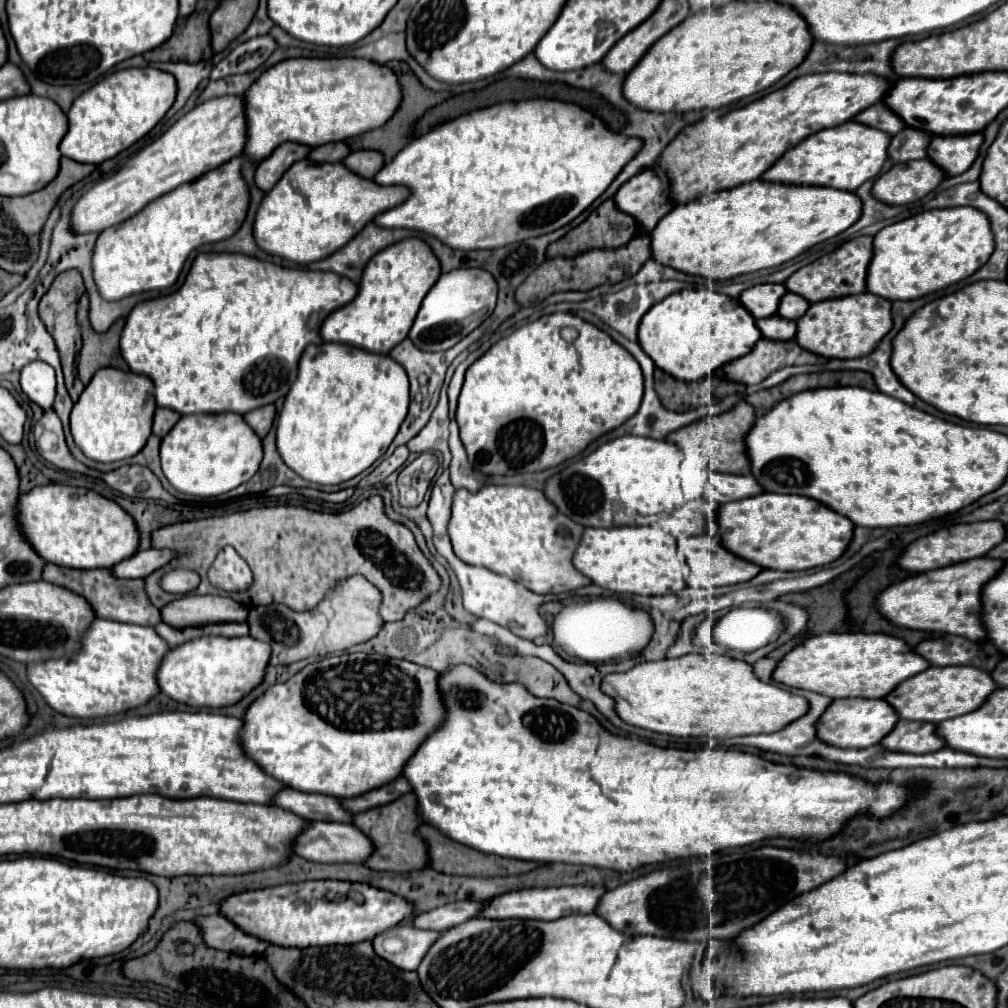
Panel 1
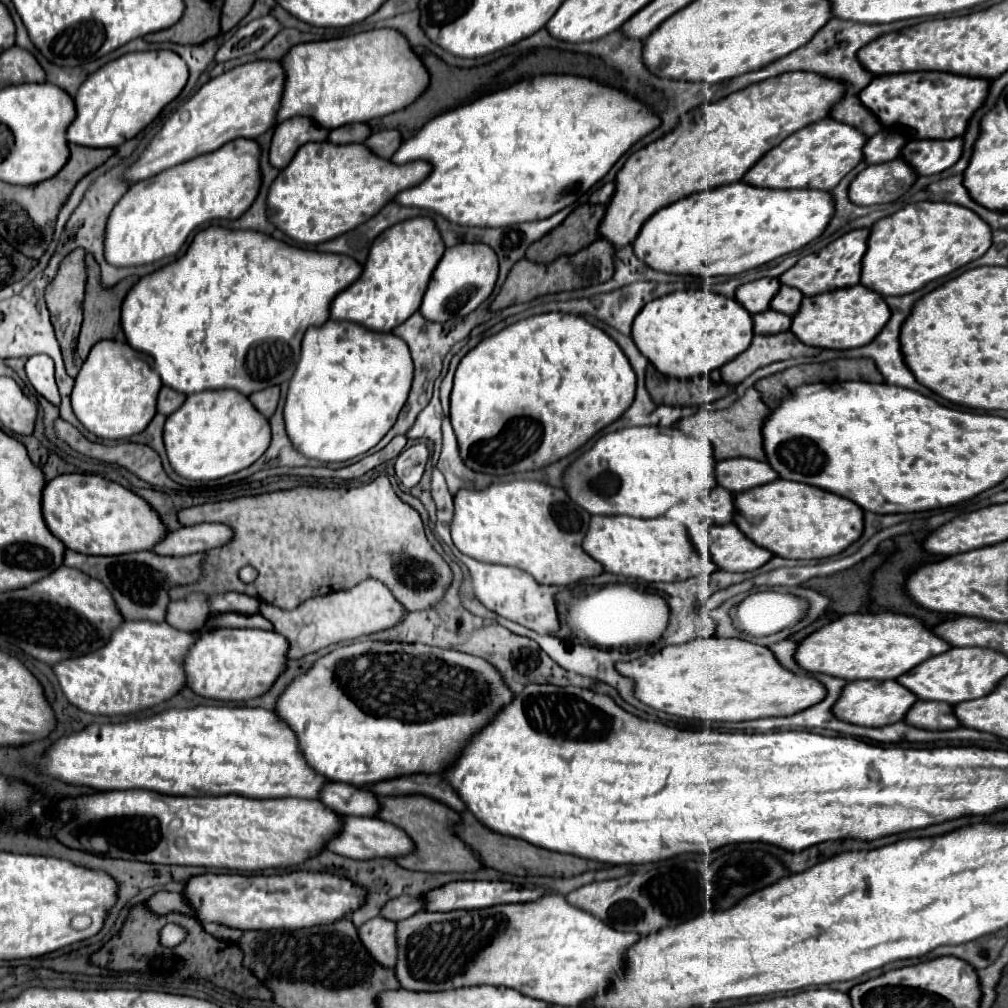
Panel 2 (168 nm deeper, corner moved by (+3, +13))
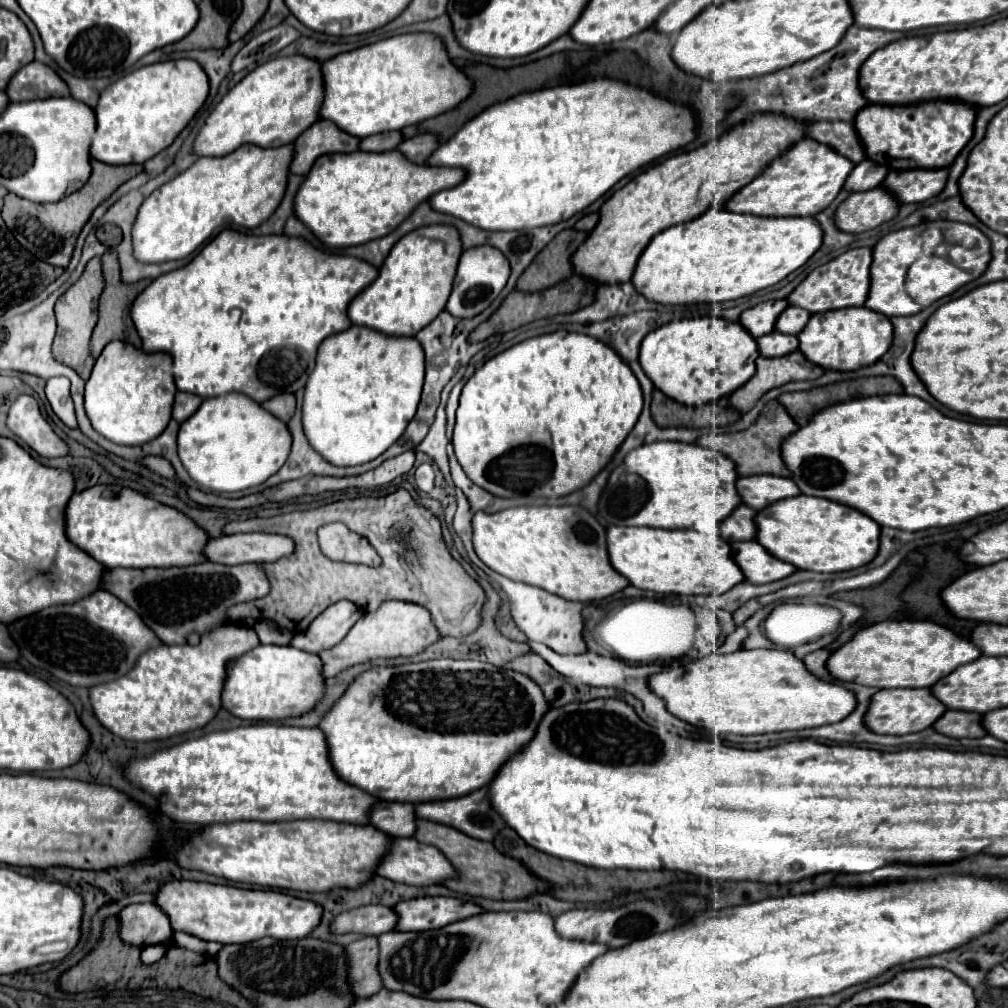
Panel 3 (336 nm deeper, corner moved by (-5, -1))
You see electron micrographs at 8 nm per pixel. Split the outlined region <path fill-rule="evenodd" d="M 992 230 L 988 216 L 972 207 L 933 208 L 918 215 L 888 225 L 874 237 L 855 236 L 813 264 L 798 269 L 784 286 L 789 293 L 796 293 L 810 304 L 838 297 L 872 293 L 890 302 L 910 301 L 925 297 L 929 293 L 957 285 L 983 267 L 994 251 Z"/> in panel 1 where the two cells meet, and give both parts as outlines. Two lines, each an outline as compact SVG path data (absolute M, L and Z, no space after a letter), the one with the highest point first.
M972 207L933 208L918 215L888 225L873 237L873 257L870 260L866 292L890 302L910 301L929 293L957 285L983 267L994 251L992 230L988 216Z
M855 236L813 264L798 269L784 286L789 293L796 293L810 304L838 297L859 295L866 292L866 278L870 260L873 257L873 237Z

